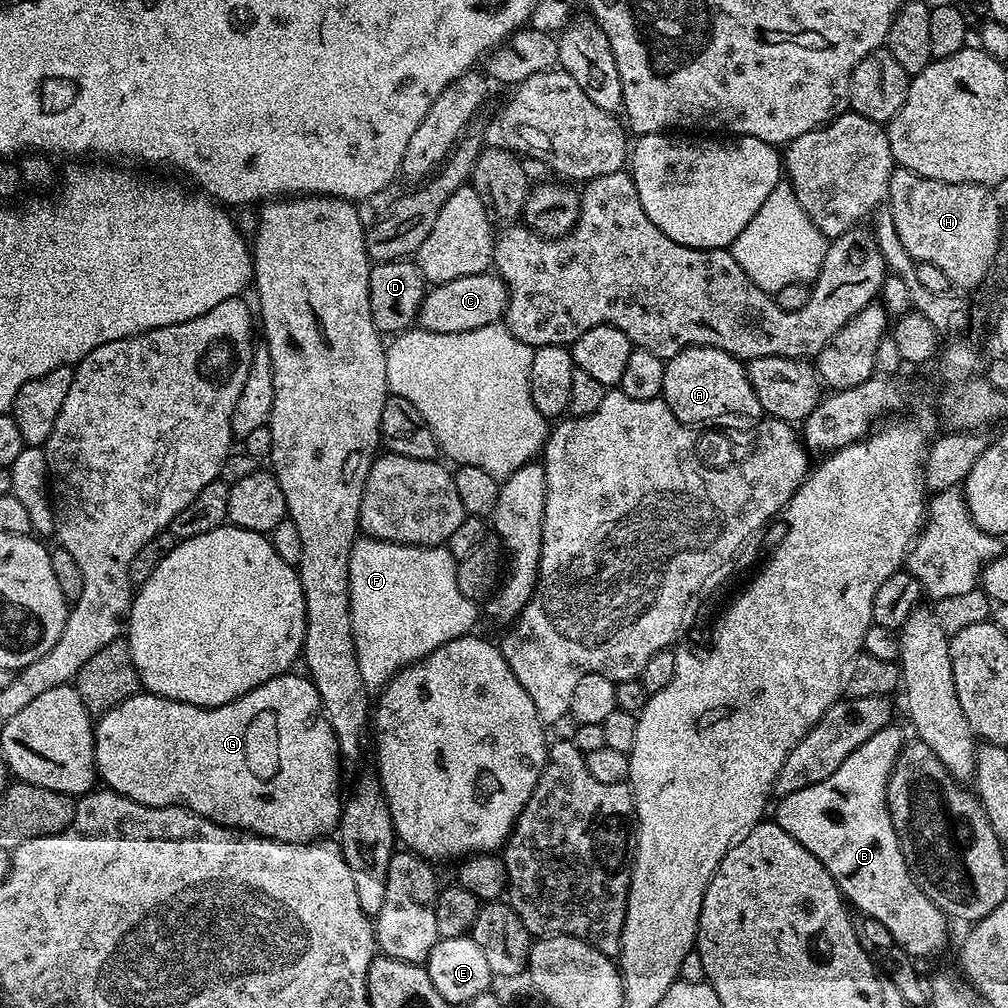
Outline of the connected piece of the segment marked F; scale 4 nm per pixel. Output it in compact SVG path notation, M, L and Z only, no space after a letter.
M371 538L357 539L350 554L350 570L348 581L350 582L350 622L352 623L352 637L354 638L354 650L358 658L358 671L362 673L362 682L367 686L369 693L379 693L388 685L395 676L404 668L410 667L414 662L426 658L438 646L446 646L446 642L454 642L454 638L462 638L473 631L476 624L477 601L466 598L461 590L458 590L458 578L456 577L457 561L447 550L447 547L419 548L413 544L391 544L385 540L373 540Z

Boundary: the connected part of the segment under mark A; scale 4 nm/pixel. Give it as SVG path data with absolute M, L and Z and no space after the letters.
M687 348L667 361L662 378L662 398L666 406L670 406L674 418L689 426L700 426L703 420L716 420L719 416L756 418L762 412L747 367L717 348Z

